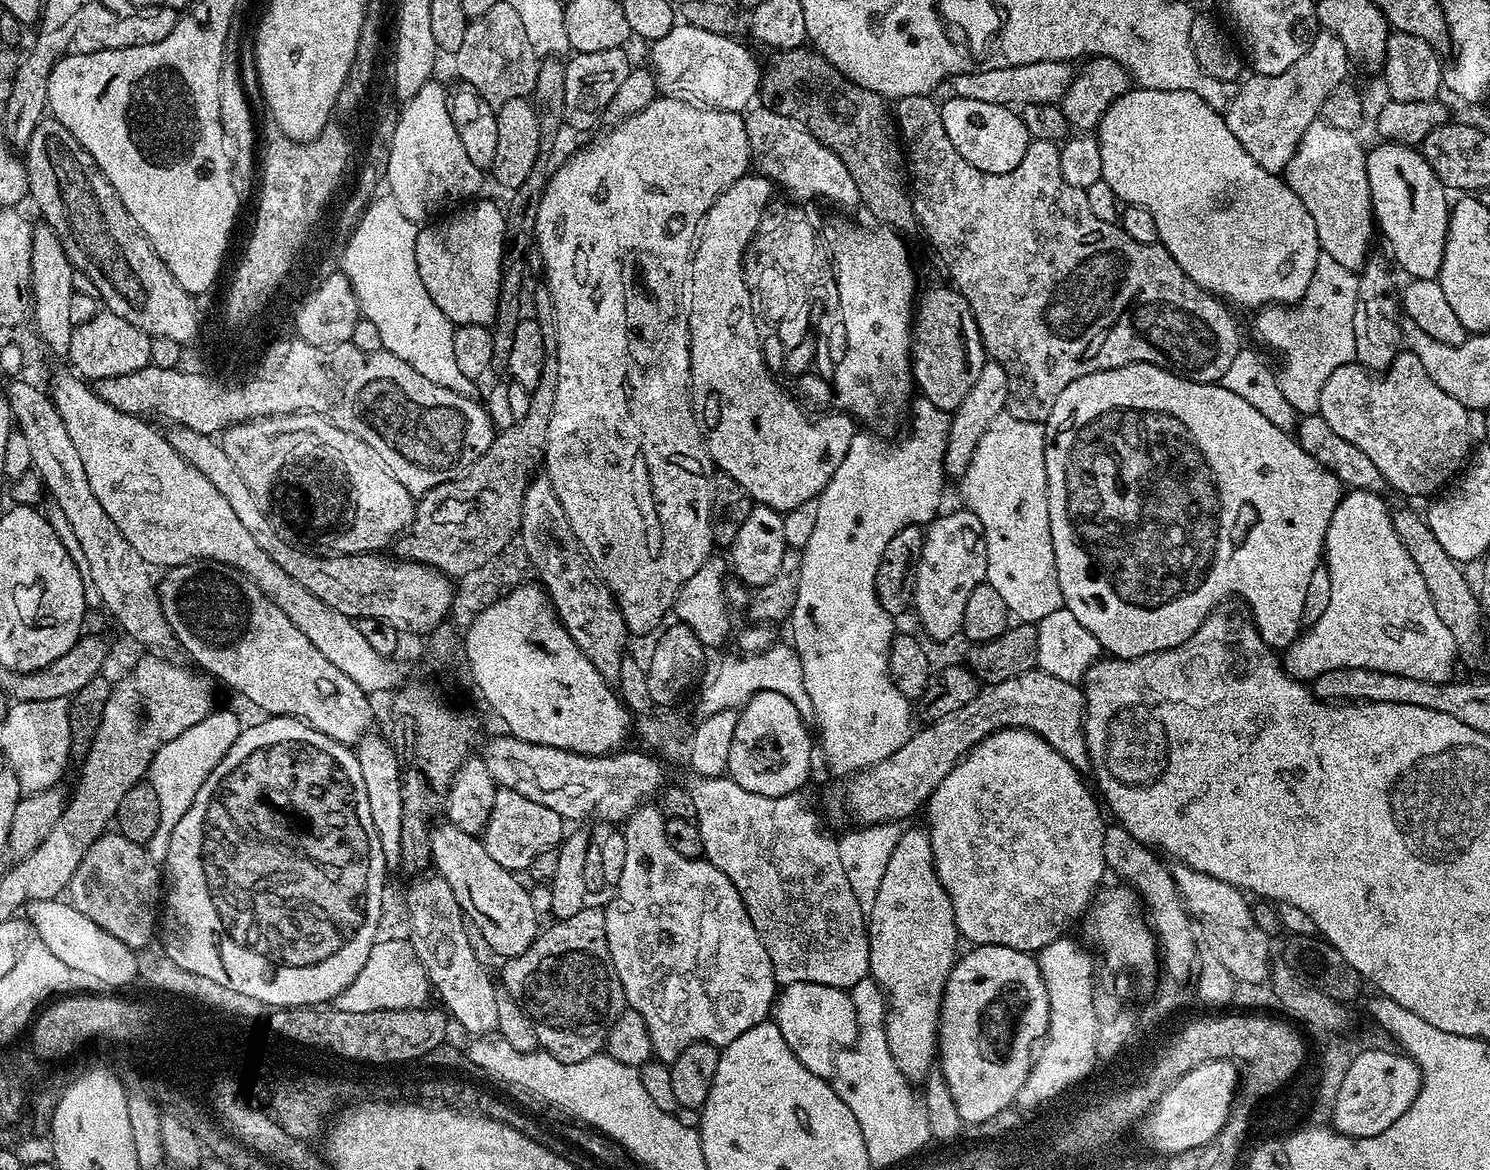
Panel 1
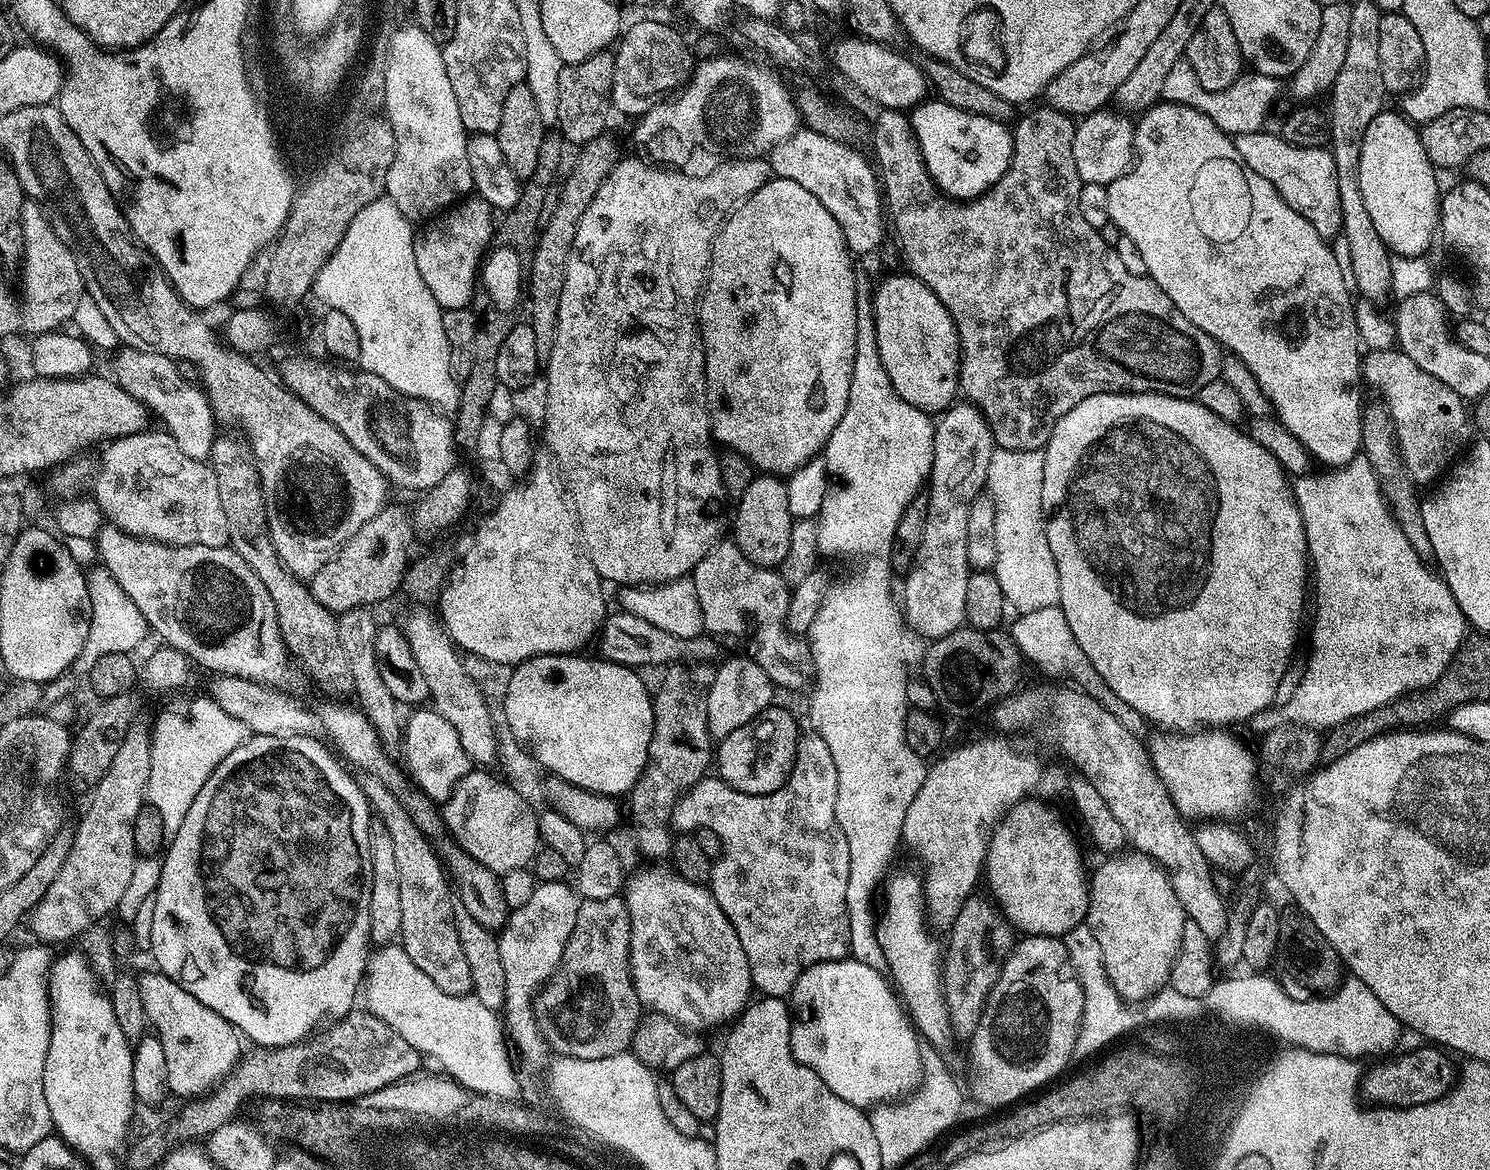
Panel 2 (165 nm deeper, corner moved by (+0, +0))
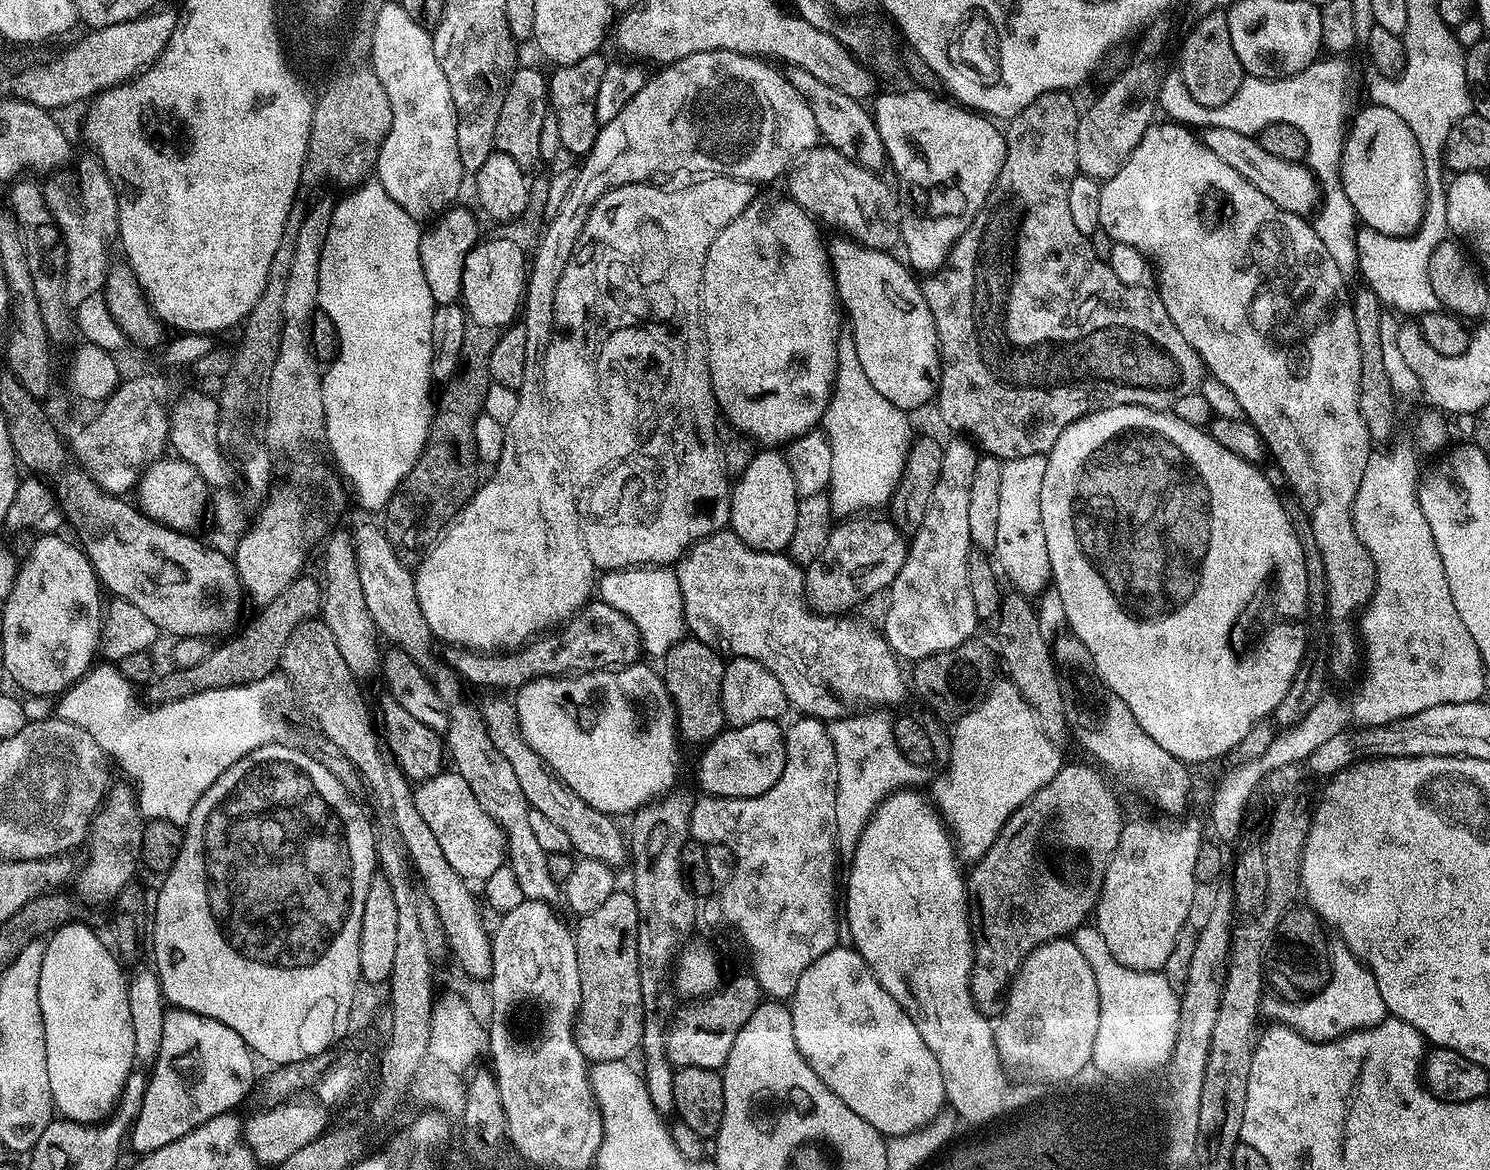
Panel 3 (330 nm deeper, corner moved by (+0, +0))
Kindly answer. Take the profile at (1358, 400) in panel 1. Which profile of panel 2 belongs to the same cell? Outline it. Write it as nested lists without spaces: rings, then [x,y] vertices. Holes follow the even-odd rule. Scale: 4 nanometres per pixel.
[[[1395,347],[1369,351],[1362,360],[1362,380],[1381,396],[1377,397],[1392,416],[1400,456],[1409,476],[1420,486],[1431,480],[1439,481],[1469,443],[1470,420],[1468,424],[1465,397],[1454,394],[1450,386],[1438,382],[1434,374],[1426,374],[1426,370],[1410,362],[1410,358]]]

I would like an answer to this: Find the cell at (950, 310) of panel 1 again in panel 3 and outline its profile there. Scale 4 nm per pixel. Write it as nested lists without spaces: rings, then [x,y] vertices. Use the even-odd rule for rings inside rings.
[[[844,234],[837,237],[826,244],[832,276],[836,280],[836,298],[854,338],[854,350],[858,350],[858,362],[862,362],[866,378],[870,378],[874,390],[878,390],[886,402],[898,406],[905,414],[912,414],[923,404],[931,405],[940,390],[940,347],[934,314],[930,314],[930,306],[926,306],[921,281],[903,259],[895,260],[891,251],[865,248]]]

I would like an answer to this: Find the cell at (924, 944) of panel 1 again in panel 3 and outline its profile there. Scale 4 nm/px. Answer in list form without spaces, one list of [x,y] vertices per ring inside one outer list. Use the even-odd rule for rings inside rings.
[[[1000,678],[989,688],[987,696],[964,715],[955,721],[952,732],[952,753],[948,756],[948,777],[936,784],[936,796],[934,802],[939,808],[945,823],[948,825],[955,839],[958,841],[958,852],[965,861],[975,862],[981,860],[994,846],[994,838],[1002,830],[1004,823],[1015,814],[1023,804],[1062,766],[1060,760],[1061,749],[1042,730],[1034,710],[1022,698],[1018,686],[1014,686],[1011,680]]]

